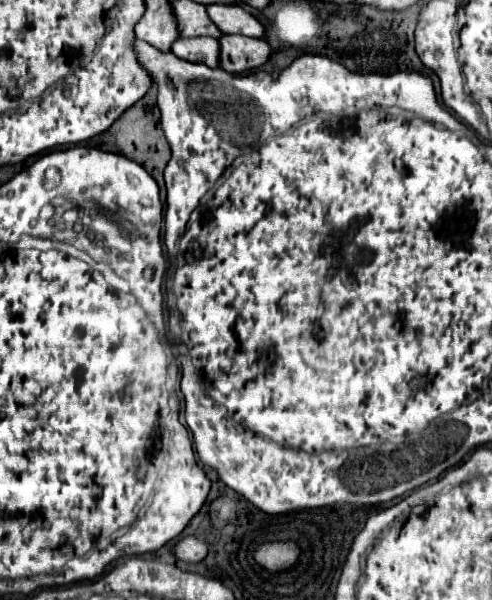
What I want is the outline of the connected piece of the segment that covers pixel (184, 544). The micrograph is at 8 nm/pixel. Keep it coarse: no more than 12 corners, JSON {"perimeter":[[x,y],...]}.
{"perimeter":[[194,535],[180,539],[174,553],[180,561],[198,563],[208,547]]}

